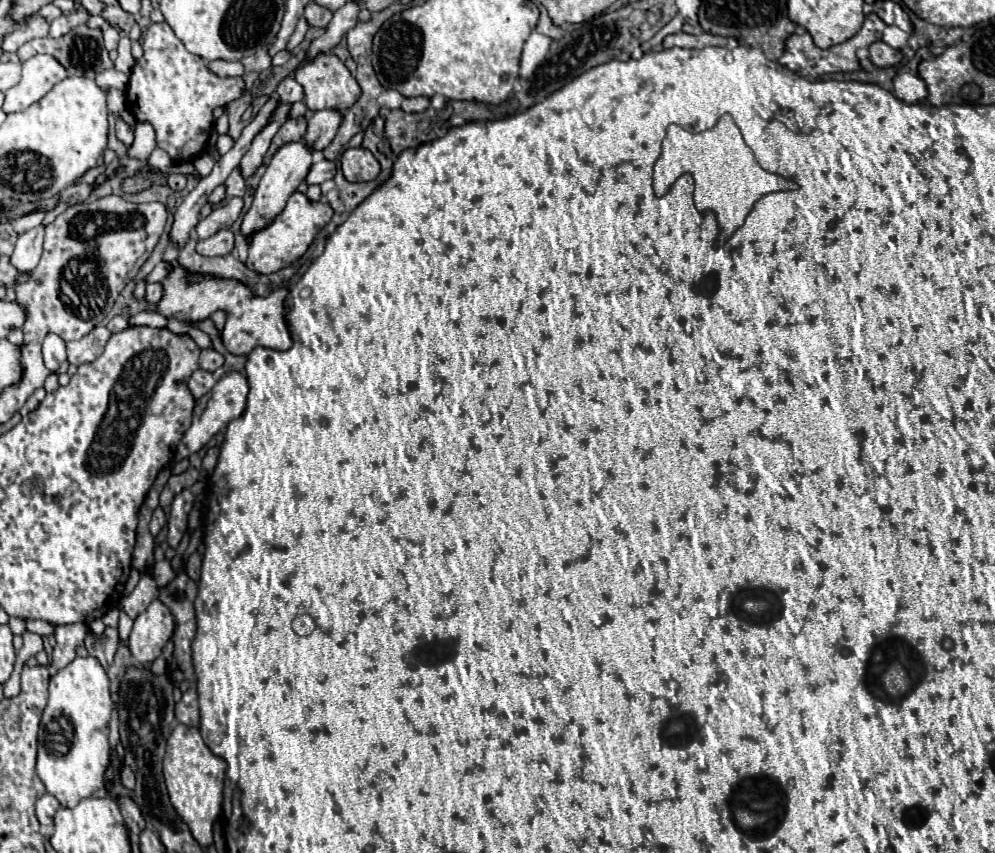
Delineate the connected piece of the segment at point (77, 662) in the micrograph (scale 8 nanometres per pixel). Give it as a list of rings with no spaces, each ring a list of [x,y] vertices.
[[[76,657],[64,669],[60,669],[50,679],[50,699],[42,713],[42,723],[38,731],[38,763],[36,773],[46,785],[46,791],[54,795],[62,807],[76,807],[80,799],[90,797],[104,785],[104,773],[108,767],[108,719],[112,715],[112,697],[110,681],[104,667],[96,657]]]

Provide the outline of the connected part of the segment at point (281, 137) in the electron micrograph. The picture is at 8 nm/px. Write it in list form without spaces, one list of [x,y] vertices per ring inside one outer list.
[[[298,117],[298,119],[290,119],[290,121],[286,121],[286,123],[280,127],[280,131],[274,135],[266,159],[270,159],[270,157],[272,157],[282,145],[292,143],[292,141],[302,141],[304,131],[306,131],[306,119],[304,119],[304,117]]]

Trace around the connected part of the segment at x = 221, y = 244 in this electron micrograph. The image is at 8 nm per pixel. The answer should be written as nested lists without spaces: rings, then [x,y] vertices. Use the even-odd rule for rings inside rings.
[[[222,229],[208,239],[200,239],[196,245],[196,251],[204,257],[228,255],[232,249],[234,249],[234,233],[230,229]]]

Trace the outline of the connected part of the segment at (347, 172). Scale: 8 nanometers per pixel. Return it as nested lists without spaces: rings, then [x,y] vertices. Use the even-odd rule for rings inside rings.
[[[364,147],[346,149],[340,157],[340,163],[342,163],[344,177],[348,181],[372,181],[380,173],[380,163]]]

